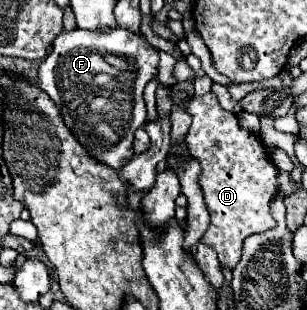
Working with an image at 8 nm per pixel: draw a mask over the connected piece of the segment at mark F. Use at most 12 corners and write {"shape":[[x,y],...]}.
{"shape":[[64,31],[40,89],[120,171],[146,123],[158,51],[142,35]]}

